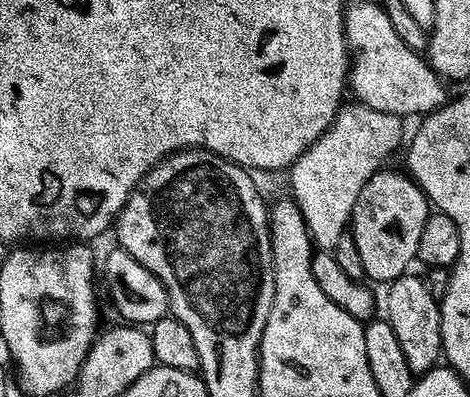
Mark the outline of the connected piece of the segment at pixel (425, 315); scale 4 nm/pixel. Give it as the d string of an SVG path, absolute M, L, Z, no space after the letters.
M407 273L394 280L385 288L386 312L384 318L392 325L392 333L396 333L396 341L400 341L400 349L404 353L404 361L408 361L408 369L416 377L439 366L442 353L442 309L439 300L432 297L425 278L421 274Z

